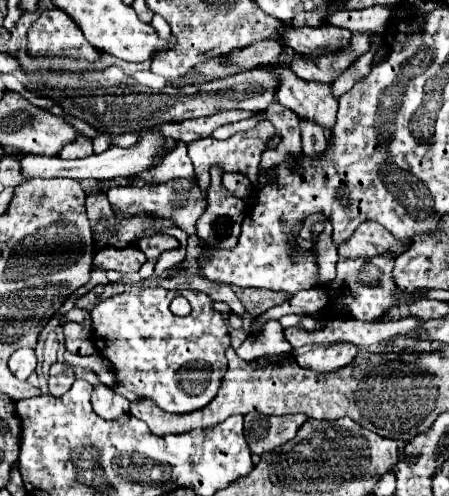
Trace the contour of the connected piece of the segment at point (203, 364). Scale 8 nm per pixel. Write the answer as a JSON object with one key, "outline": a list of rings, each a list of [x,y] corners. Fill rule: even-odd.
{"outline":[[[132,287],[132,291],[124,291],[104,299],[90,313],[92,313],[92,339],[96,351],[110,361],[118,385],[126,387],[128,391],[144,399],[154,401],[160,409],[170,413],[188,413],[202,409],[216,397],[216,391],[228,365],[224,351],[230,347],[230,333],[224,317],[212,309],[212,299],[208,295],[190,289],[168,291],[164,287]],[[176,295],[184,295],[190,301],[192,305],[190,315],[176,317],[170,311],[170,301]]]}

